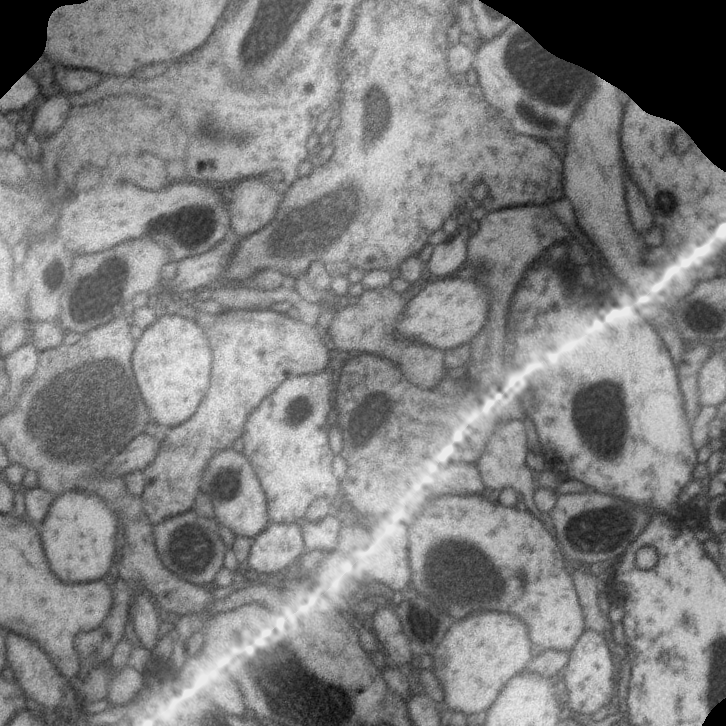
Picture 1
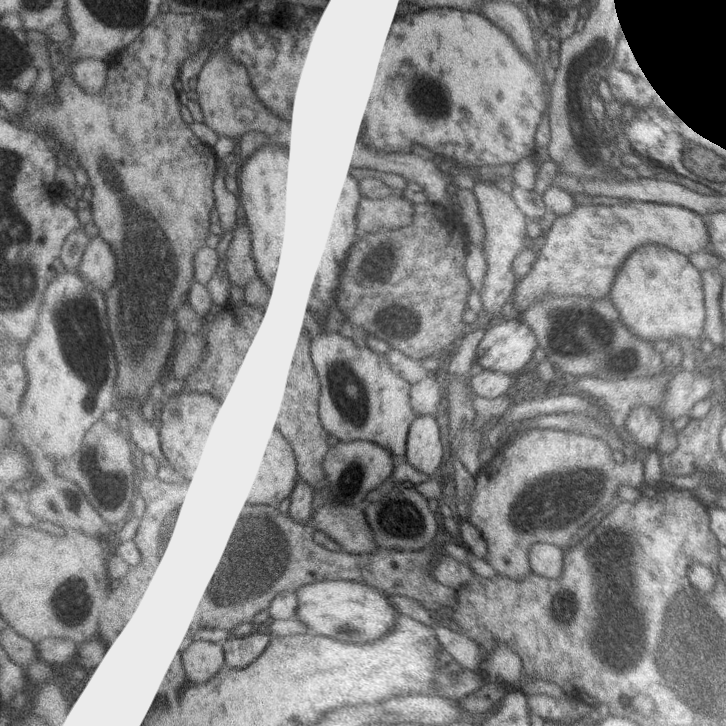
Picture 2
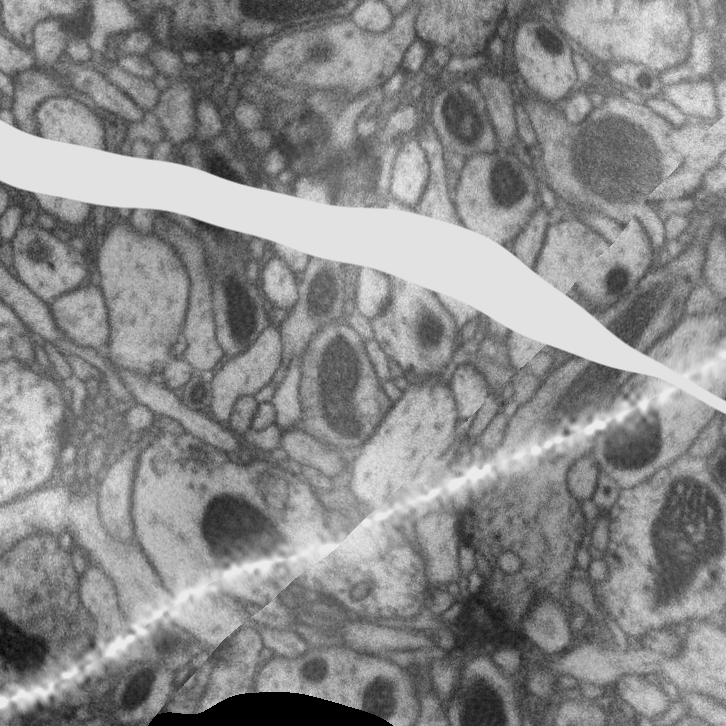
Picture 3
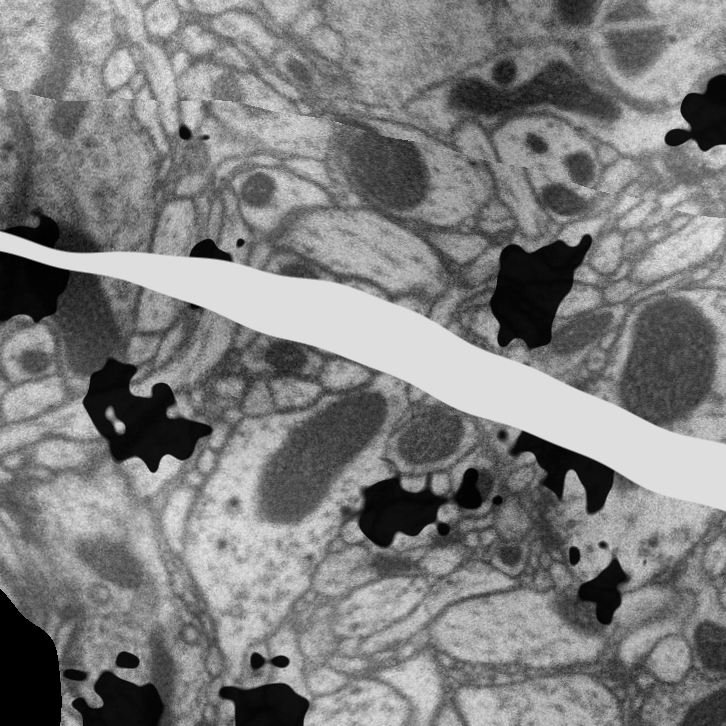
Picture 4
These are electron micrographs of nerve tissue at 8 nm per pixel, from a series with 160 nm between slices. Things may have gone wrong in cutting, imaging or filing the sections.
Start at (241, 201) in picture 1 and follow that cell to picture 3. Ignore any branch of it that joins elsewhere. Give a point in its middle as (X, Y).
(582, 479)

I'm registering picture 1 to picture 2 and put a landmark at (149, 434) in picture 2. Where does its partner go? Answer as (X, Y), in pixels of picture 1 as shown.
(159, 309)

